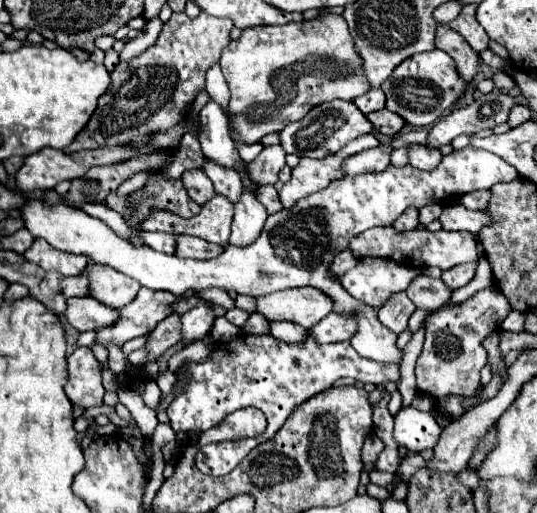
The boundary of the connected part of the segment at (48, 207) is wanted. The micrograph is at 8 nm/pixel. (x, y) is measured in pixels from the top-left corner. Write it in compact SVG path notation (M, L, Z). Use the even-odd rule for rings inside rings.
M467 146L447 154L441 164L427 172L413 166L389 166L383 172L359 174L335 180L325 190L301 198L291 210L281 210L271 214L261 230L261 236L243 248L225 246L225 252L213 260L183 260L177 256L167 256L155 252L153 248L135 248L129 242L121 240L105 222L85 214L79 208L65 204L47 204L45 200L29 198L21 210L21 220L25 228L35 236L47 240L53 248L73 254L85 254L95 264L107 264L131 278L141 286L151 290L167 290L175 296L185 294L185 290L203 290L209 286L219 286L223 290L235 290L237 294L259 298L275 290L311 286L321 290L333 300L335 314L353 314L357 318L357 332L351 338L351 346L369 360L377 362L401 362L401 350L395 348L397 334L385 328L375 308L351 298L339 280L331 274L331 264L337 252L345 250L353 236L365 232L373 226L391 226L399 214L409 206L423 208L431 202L447 202L451 196L467 194L473 190L487 190L499 182L511 182L519 174L517 170L495 156L493 152Z

